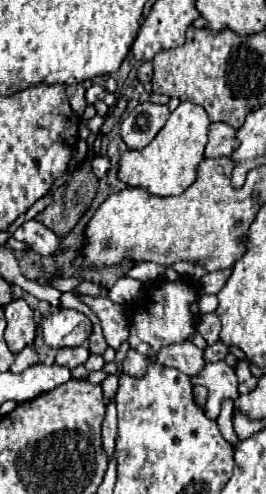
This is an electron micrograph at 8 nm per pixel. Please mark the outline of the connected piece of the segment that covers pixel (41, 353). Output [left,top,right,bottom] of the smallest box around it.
[33,328,57,364]

